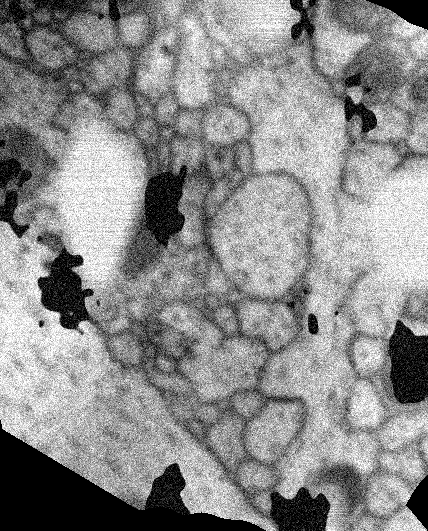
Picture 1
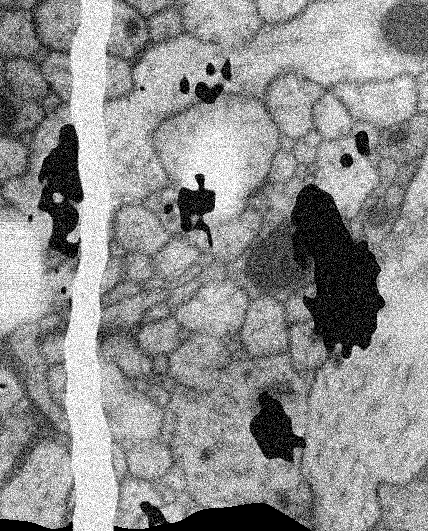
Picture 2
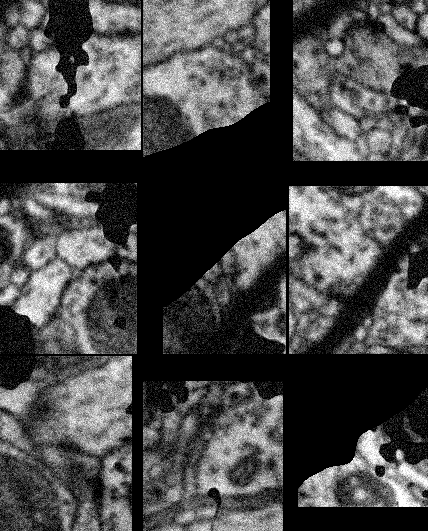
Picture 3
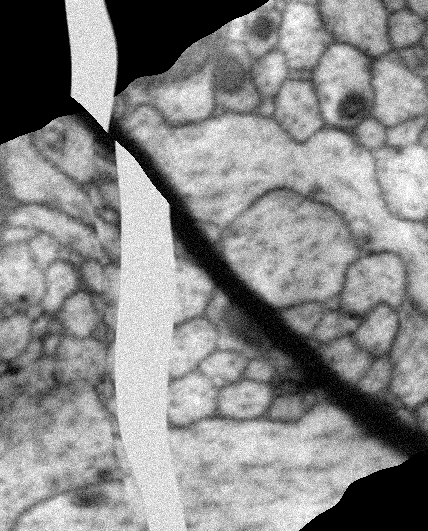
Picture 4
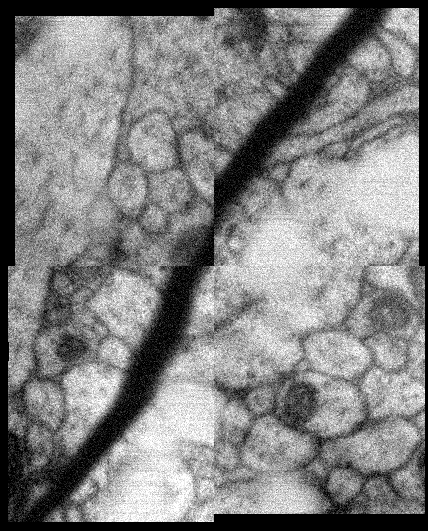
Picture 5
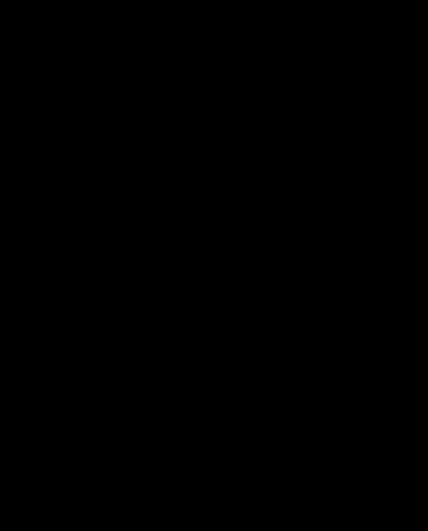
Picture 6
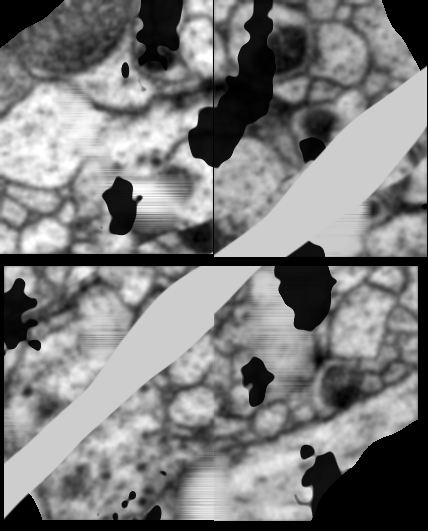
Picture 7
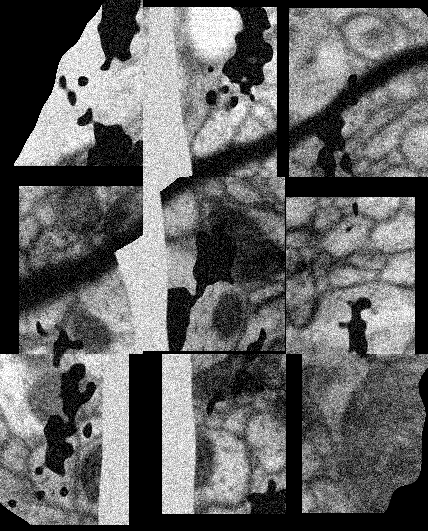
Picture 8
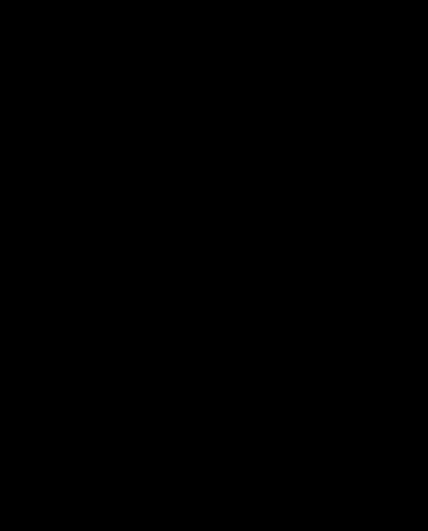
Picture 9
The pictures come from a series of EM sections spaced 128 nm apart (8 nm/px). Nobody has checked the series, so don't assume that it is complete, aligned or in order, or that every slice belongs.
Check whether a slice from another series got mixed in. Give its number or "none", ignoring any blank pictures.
3

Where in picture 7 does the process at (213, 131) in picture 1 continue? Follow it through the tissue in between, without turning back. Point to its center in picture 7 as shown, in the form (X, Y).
(91, 186)

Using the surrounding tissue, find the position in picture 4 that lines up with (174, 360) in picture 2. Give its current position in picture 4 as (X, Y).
(74, 340)

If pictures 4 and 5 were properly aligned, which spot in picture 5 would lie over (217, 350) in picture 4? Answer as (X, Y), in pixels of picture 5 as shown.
(191, 196)

